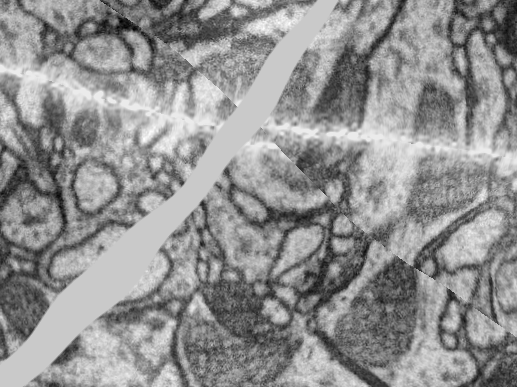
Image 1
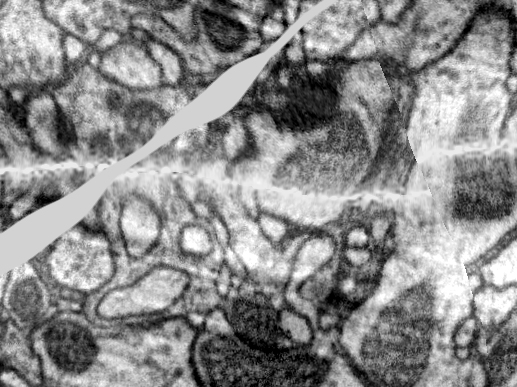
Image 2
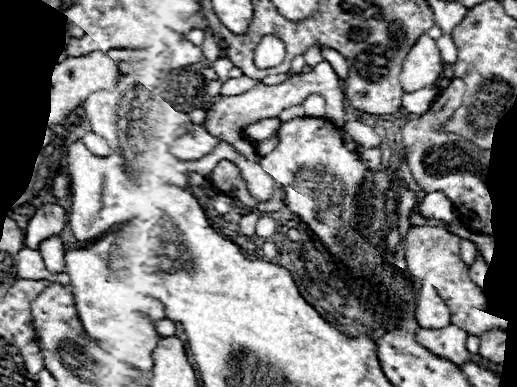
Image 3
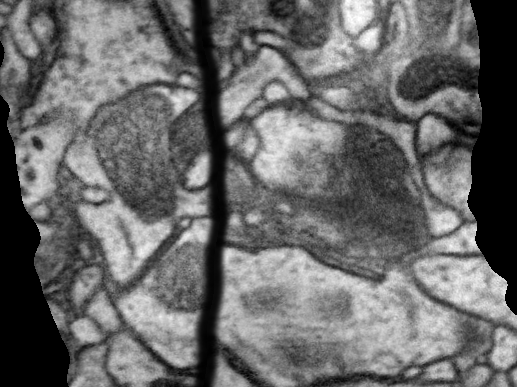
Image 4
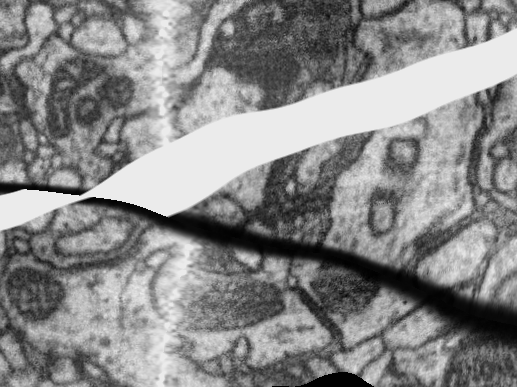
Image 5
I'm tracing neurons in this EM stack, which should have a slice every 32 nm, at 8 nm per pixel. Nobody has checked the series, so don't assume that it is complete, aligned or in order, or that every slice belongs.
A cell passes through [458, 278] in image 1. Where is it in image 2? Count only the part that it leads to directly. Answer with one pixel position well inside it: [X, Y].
[490, 307]

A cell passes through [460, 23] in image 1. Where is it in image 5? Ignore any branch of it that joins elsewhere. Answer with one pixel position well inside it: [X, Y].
[478, 25]

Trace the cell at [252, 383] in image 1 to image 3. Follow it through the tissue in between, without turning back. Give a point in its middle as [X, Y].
[142, 118]

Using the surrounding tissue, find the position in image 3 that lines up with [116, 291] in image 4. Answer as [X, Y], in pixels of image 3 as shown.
[71, 240]

